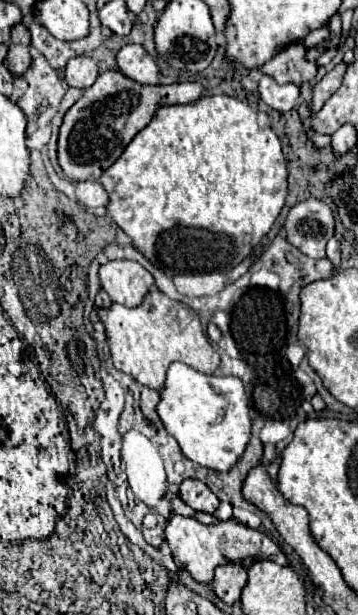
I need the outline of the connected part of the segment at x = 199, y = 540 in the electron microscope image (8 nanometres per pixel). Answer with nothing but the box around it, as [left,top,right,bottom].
[165,514,287,582]

